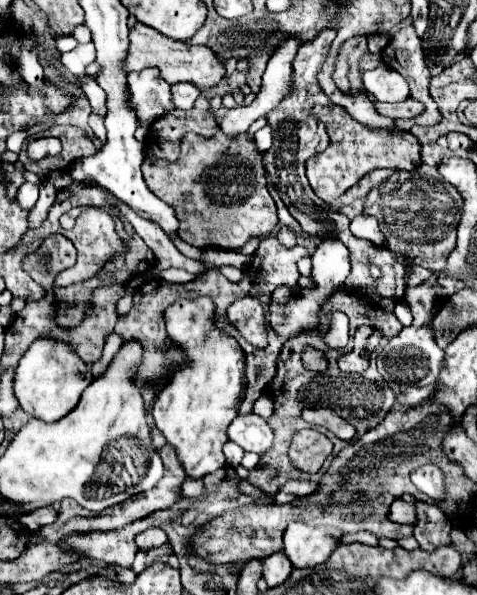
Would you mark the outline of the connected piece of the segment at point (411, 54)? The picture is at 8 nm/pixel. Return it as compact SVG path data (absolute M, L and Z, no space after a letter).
M412 24L402 26L394 32L390 44L382 52L382 60L398 70L410 84L410 96L420 100L426 110L420 118L414 120L396 120L396 126L402 130L410 130L414 124L434 124L440 120L438 106L434 106L428 86L430 86L430 70L422 62L422 40L416 36Z

